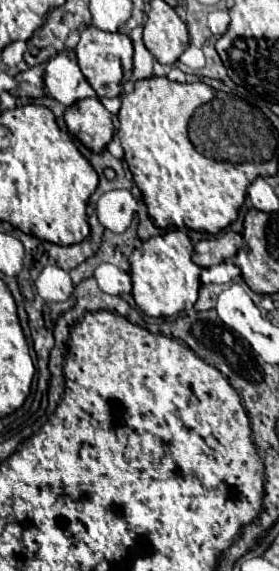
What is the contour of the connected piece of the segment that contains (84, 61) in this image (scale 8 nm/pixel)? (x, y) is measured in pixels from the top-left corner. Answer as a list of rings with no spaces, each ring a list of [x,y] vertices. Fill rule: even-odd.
[[[86,27],[80,33],[78,45],[76,45],[76,57],[78,65],[86,77],[86,81],[92,85],[96,95],[102,97],[116,97],[122,93],[122,81],[130,77],[133,67],[134,50],[132,41],[128,35],[122,33],[106,33],[96,27]]]

